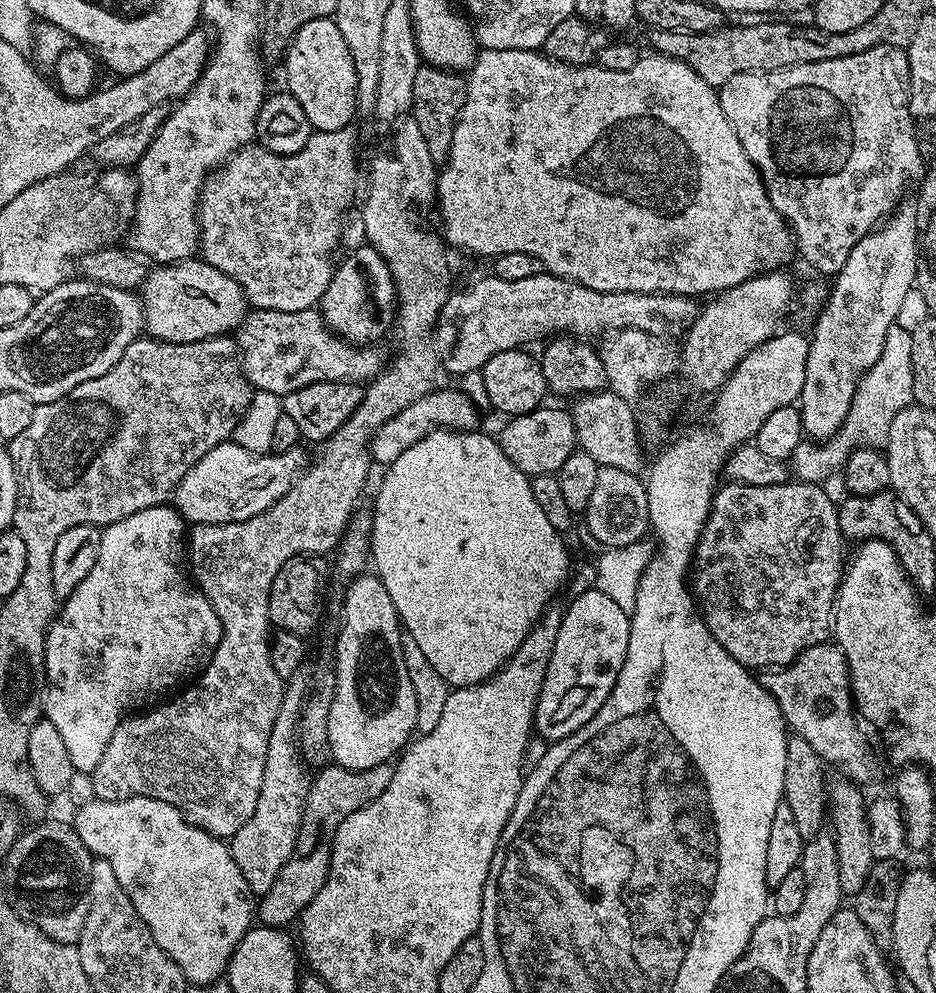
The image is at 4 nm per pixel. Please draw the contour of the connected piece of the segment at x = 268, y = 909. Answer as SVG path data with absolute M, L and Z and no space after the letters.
M379 764L370 770L350 770L339 766L324 766L308 785L308 794L304 798L304 809L300 815L300 825L296 835L296 851L278 870L278 878L274 878L274 886L266 890L258 900L258 920L265 928L284 928L295 921L306 905L312 901L328 877L328 863L332 853L332 836L336 827L354 810L366 806L386 786L390 786L393 765Z

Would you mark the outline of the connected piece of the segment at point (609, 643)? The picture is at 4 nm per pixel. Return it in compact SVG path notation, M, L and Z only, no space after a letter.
M588 586L581 596L572 600L572 605L563 609L560 618L558 638L554 642L554 650L548 659L548 669L544 675L544 684L540 688L540 701L536 703L534 728L545 736L545 741L561 740L578 731L606 702L612 693L614 682L618 678L618 670L622 670L622 662L626 658L626 646L630 642L630 616L623 612L607 594L602 594L595 586Z

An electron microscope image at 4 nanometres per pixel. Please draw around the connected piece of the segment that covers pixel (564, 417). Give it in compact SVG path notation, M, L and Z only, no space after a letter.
M541 406L521 416L513 416L498 435L502 454L528 475L550 476L560 469L562 462L576 447L576 431L569 411Z

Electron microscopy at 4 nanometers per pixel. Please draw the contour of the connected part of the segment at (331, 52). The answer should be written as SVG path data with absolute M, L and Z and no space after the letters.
M319 17L307 22L293 37L283 60L284 72L288 75L287 91L298 98L298 106L306 110L309 125L318 132L345 131L352 115L358 112L358 78L354 74L354 58L350 58L346 38L342 38L335 19Z

